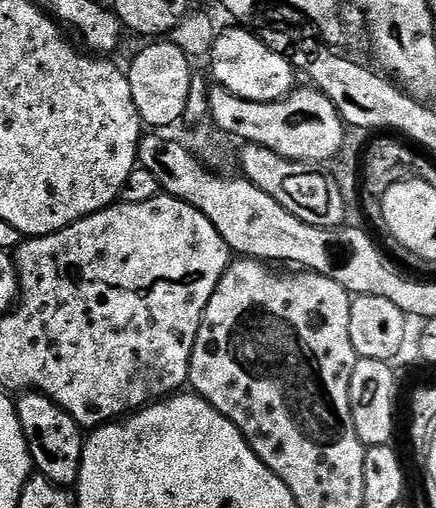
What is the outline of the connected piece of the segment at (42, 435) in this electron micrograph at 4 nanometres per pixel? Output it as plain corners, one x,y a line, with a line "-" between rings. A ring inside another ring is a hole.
25,392
16,400
16,417
20,420
22,434
28,443
35,471
46,477
50,482
59,484
62,488
71,489
80,479
82,450
86,439
80,425
74,422
74,418
69,412
62,410
51,398
42,395
40,392

